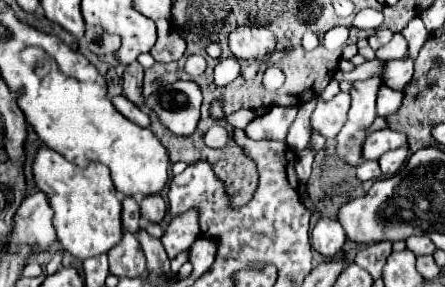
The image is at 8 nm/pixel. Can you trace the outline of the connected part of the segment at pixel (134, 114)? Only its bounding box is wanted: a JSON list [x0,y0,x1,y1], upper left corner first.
[112,96,150,126]

